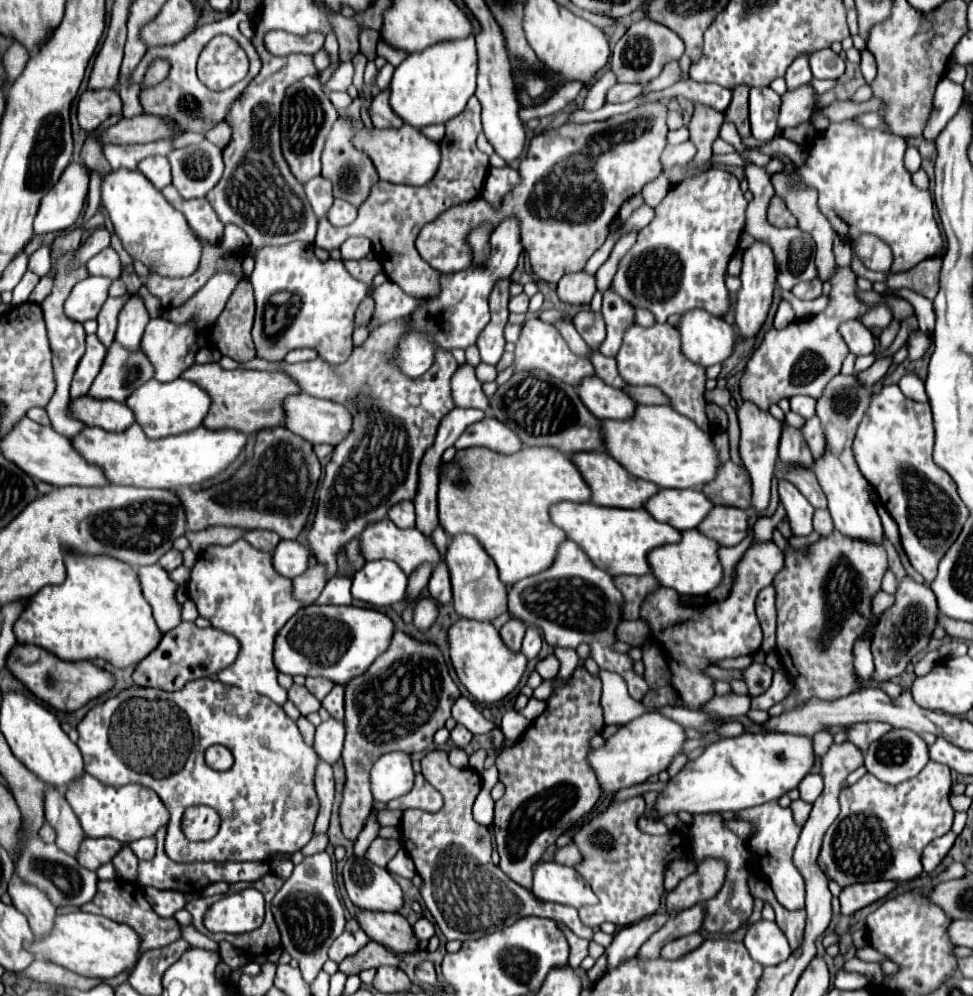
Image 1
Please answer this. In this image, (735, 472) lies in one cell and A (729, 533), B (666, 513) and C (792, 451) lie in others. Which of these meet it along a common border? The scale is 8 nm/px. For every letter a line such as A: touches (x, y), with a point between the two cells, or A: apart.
A: touches (732, 506)
B: touches (708, 497)
C: apart

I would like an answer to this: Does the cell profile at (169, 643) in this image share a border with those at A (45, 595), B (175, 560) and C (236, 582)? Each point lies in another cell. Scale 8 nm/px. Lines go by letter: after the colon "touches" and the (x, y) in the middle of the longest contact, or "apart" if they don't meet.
A: touches (152, 650)
B: apart
C: touches (235, 638)

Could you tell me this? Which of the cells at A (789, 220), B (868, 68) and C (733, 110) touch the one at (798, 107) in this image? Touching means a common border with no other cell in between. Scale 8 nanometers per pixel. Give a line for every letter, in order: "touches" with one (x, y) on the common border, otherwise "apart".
A: apart
B: apart
C: apart

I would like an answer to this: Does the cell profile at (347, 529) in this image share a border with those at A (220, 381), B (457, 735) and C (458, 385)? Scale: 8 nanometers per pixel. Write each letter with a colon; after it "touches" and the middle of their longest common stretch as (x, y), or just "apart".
A: touches (275, 371)
B: apart
C: touches (450, 386)

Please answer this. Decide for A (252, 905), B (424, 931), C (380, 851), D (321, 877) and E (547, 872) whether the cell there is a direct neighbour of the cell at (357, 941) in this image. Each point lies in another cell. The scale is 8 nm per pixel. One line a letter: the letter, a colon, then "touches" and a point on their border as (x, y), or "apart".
A: apart
B: apart
C: apart
D: touches (337, 937)
E: apart

